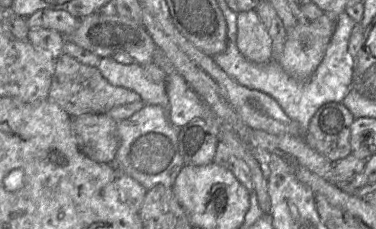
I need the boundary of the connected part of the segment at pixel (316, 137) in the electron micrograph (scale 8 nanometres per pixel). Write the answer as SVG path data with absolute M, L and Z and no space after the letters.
M342 102L322 105L304 135L307 145L336 163L351 154L350 127L355 117Z

